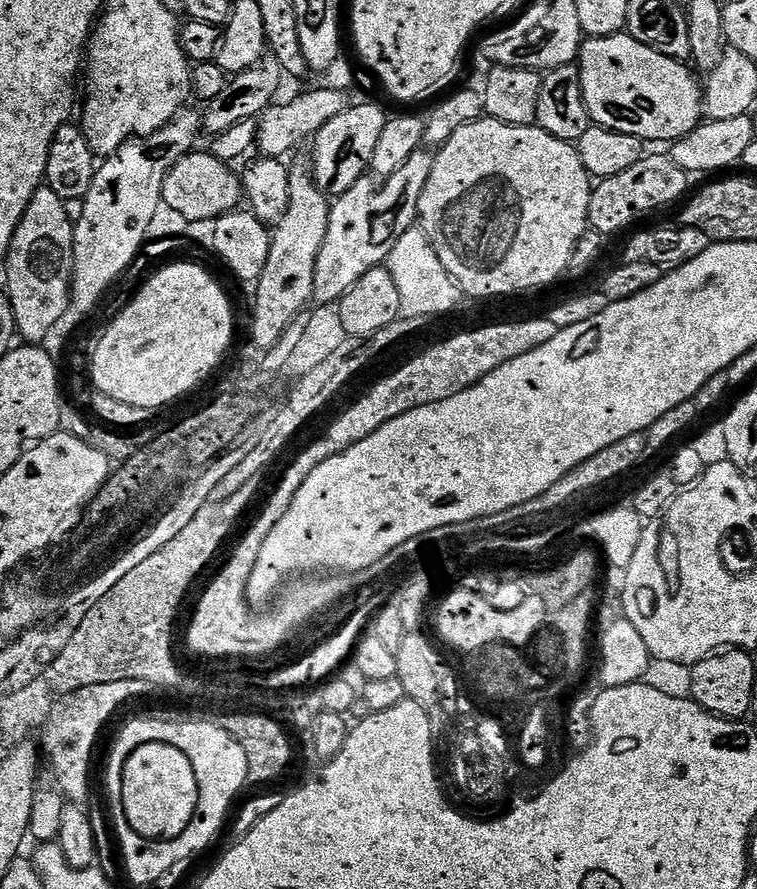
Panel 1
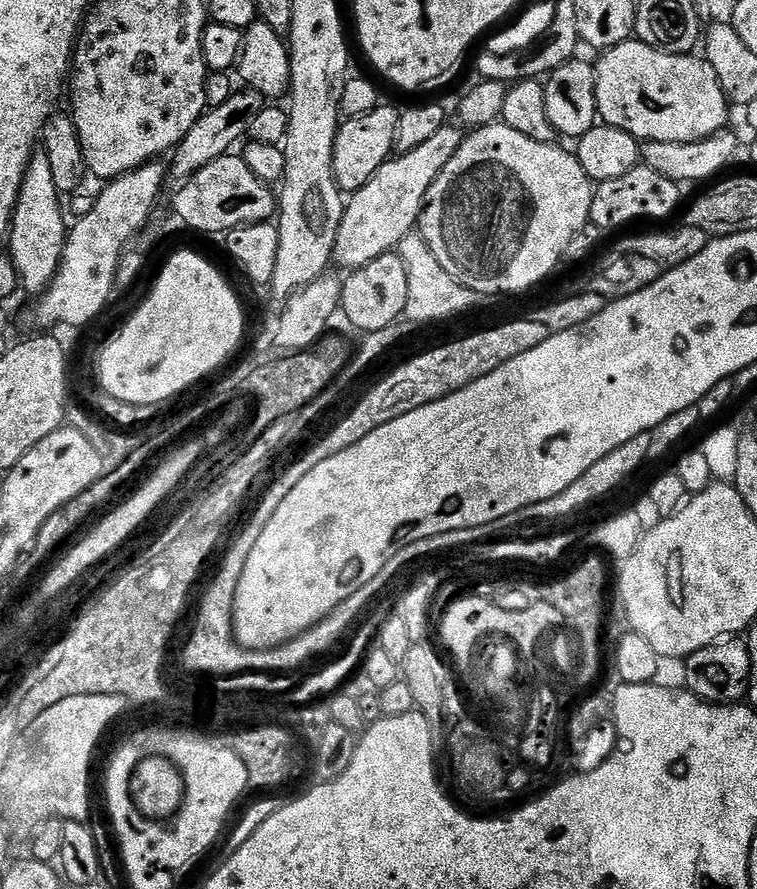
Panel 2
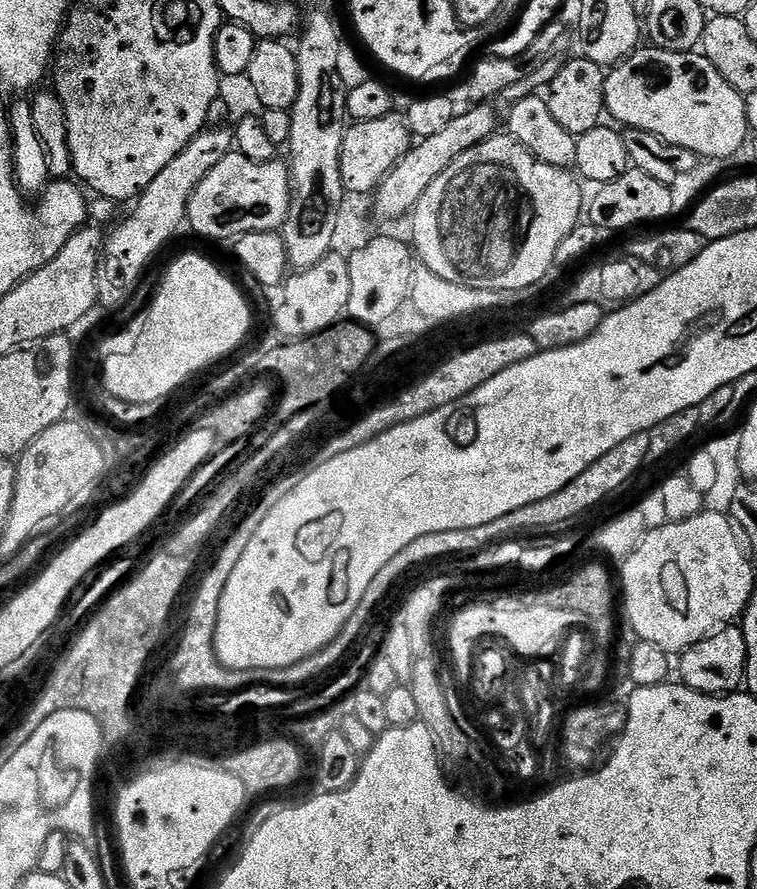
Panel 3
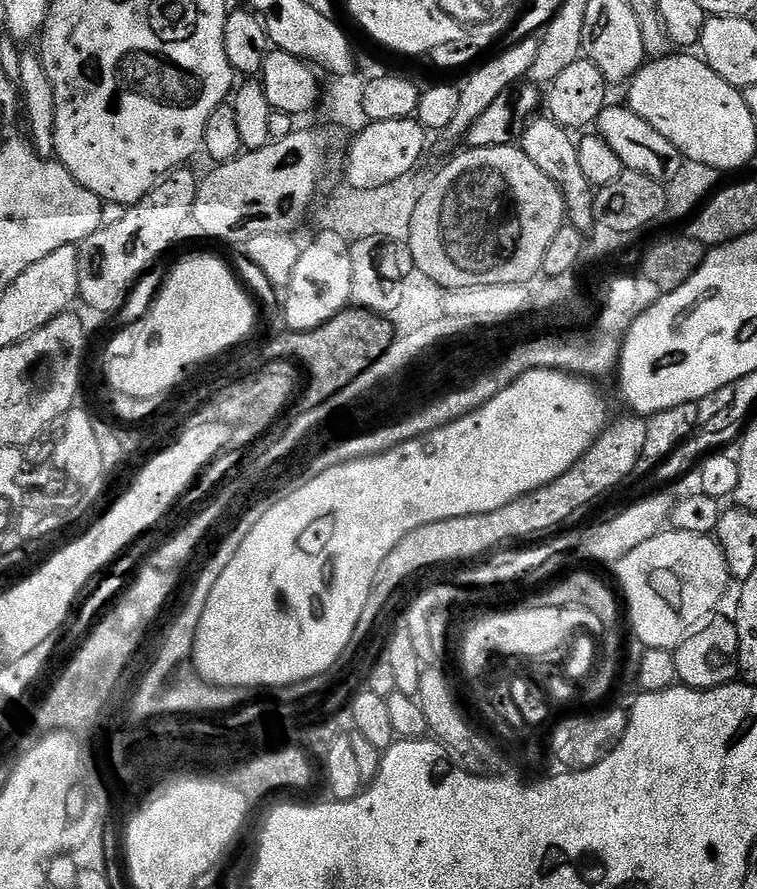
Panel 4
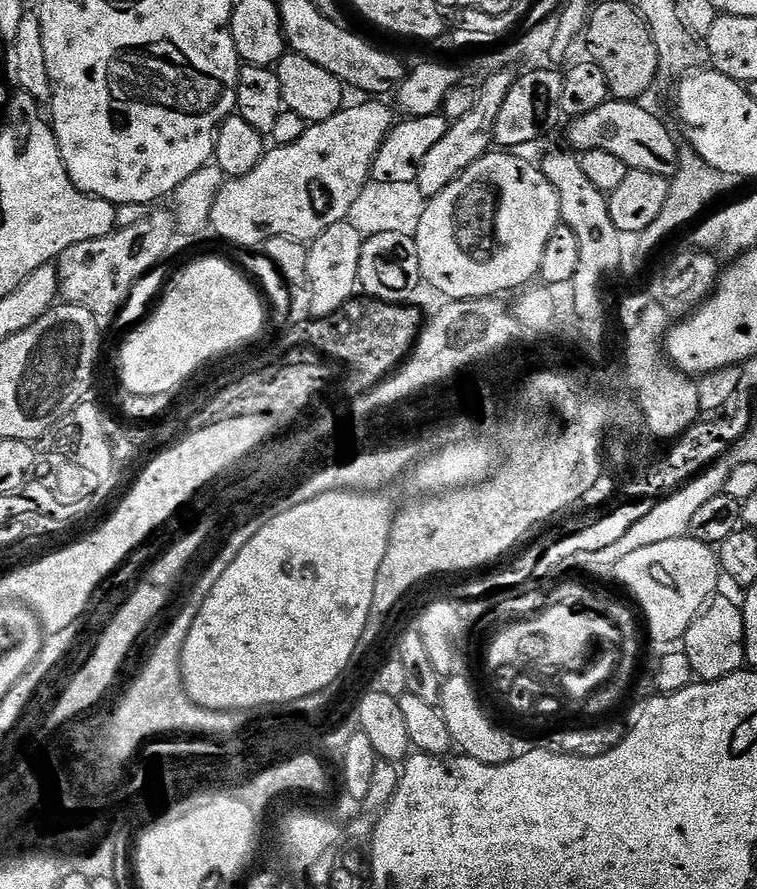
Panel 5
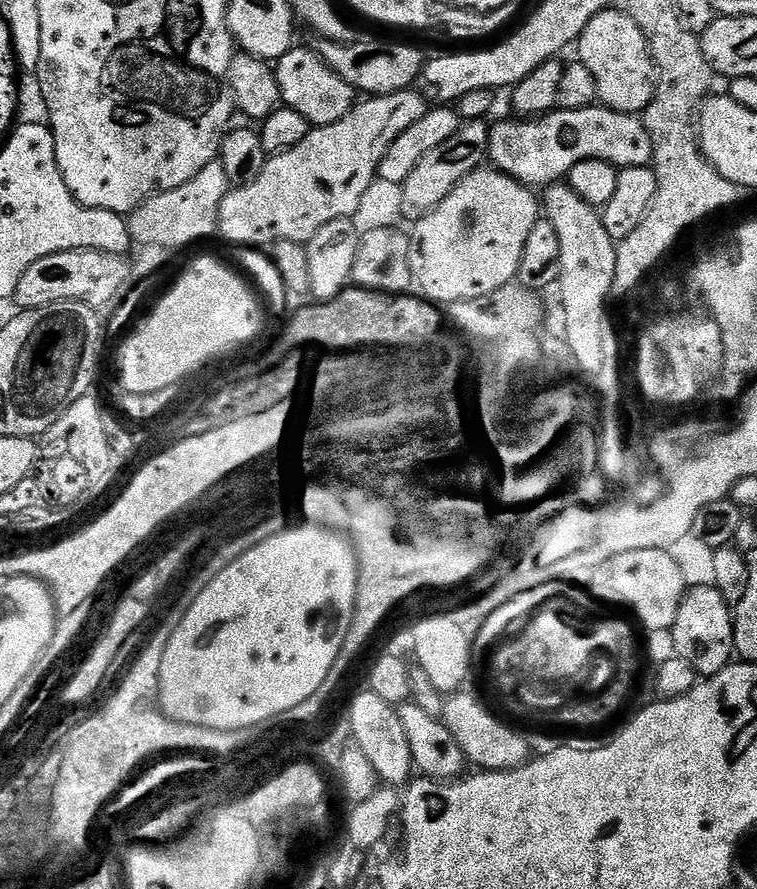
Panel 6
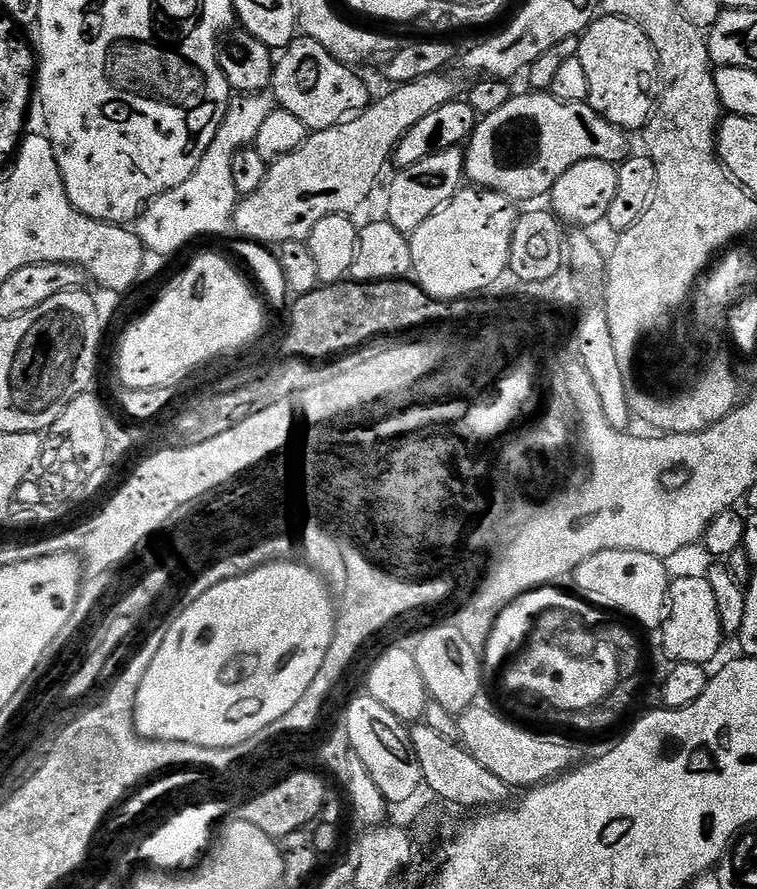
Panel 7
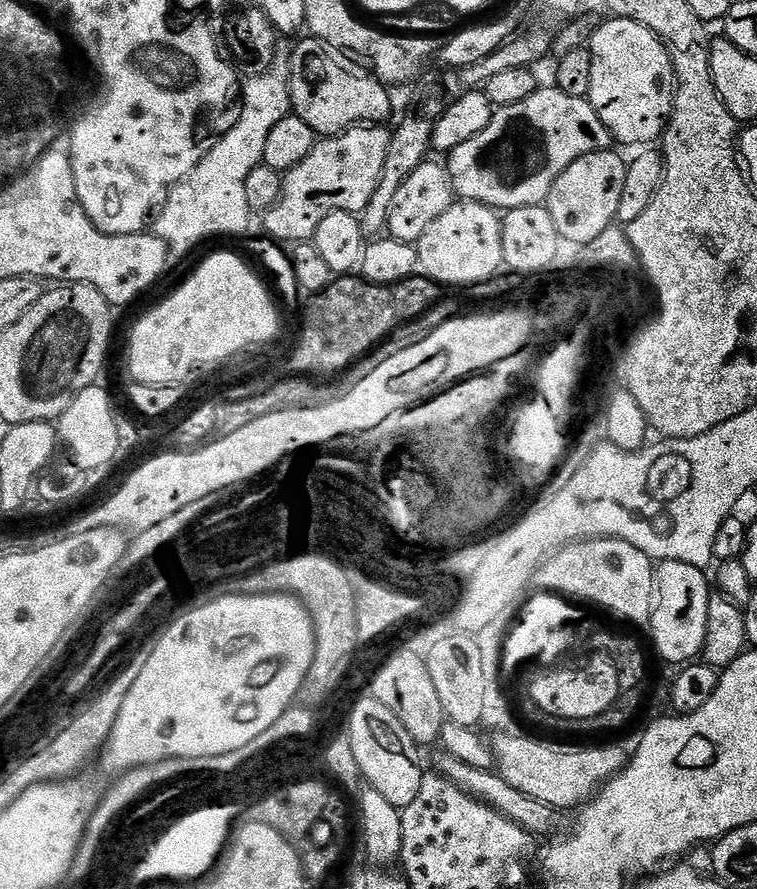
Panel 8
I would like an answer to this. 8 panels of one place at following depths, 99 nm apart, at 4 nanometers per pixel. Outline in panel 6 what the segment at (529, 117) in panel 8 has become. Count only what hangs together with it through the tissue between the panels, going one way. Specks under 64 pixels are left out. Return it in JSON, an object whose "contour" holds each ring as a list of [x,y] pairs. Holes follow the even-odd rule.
{"contour":[[[593,106],[582,110],[553,110],[547,116],[535,118],[511,118],[501,124],[492,124],[488,134],[487,159],[491,167],[507,176],[513,176],[521,184],[547,186],[563,181],[568,172],[583,160],[601,160],[613,164],[617,170],[630,166],[649,167],[652,164],[652,139],[643,119],[630,112],[615,112],[612,108]]]}

